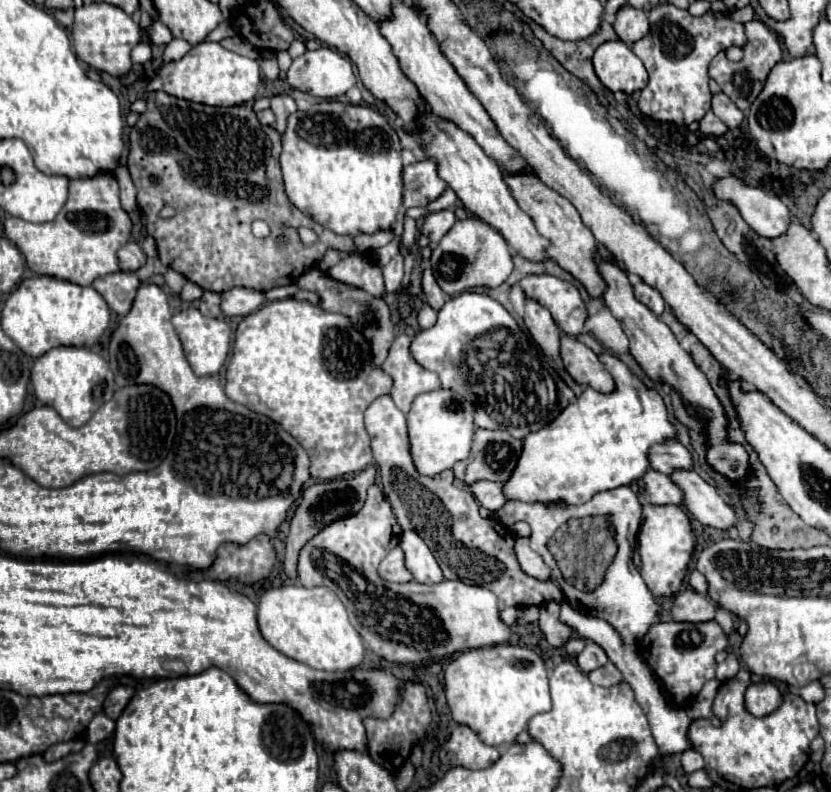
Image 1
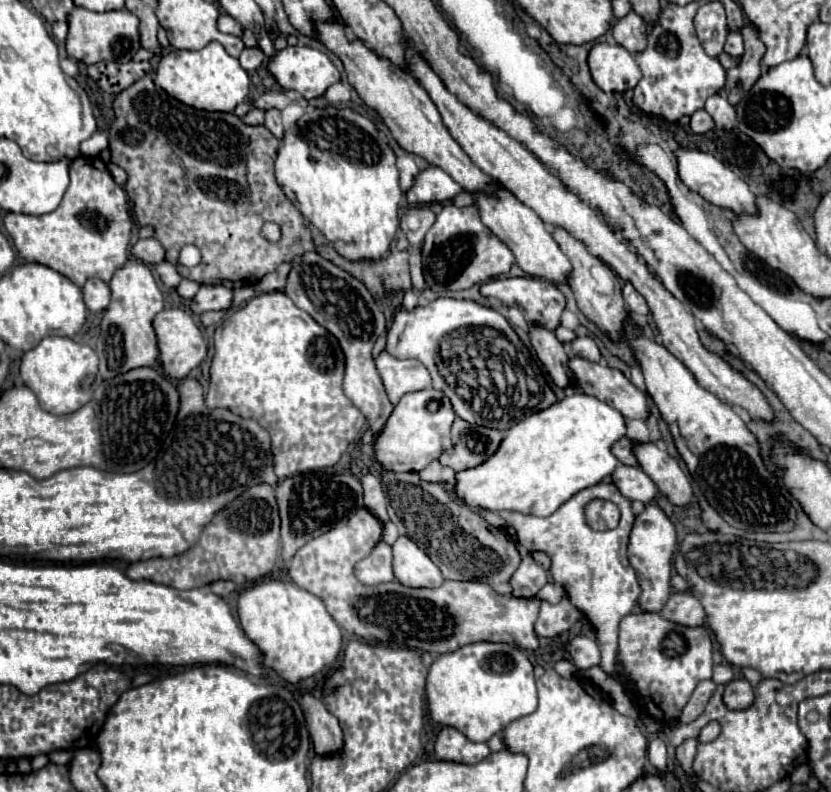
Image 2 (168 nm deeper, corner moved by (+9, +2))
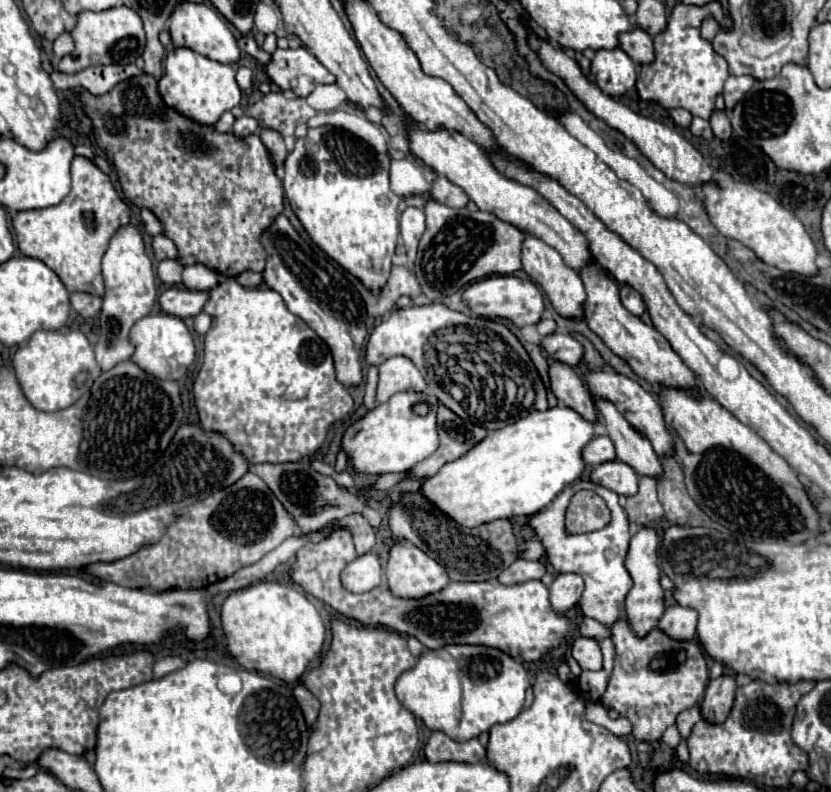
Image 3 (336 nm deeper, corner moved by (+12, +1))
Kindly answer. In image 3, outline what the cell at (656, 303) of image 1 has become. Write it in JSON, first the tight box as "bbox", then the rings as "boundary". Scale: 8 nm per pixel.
{"bbox":[621,285,645,315],"boundary":[[[621,285],[621,303],[623,307],[633,313],[633,315],[641,315],[645,311],[645,303],[643,303],[643,297],[639,291],[635,291],[633,287],[629,285]]]}

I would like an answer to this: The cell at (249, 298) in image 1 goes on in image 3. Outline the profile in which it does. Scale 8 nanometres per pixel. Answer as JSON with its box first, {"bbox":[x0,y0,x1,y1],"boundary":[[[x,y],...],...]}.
{"bbox":[159,287,207,317],"boundary":[[[173,287],[161,293],[159,305],[163,313],[171,313],[175,317],[195,317],[203,311],[203,305],[207,301],[207,293],[203,291],[191,291],[185,287]]]}

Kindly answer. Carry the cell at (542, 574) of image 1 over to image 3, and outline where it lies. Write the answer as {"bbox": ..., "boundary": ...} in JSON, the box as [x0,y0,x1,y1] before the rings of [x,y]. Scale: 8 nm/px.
{"bbox":[497,557,547,585],"boundary":[[[519,557],[497,577],[497,581],[503,585],[515,585],[515,583],[525,583],[529,579],[541,579],[545,573],[547,569],[541,561],[527,561]]]}

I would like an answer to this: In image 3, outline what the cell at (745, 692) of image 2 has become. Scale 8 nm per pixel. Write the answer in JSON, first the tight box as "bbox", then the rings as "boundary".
{"bbox":[699,675,737,723],"boundary":[[[721,675],[717,679],[711,679],[705,689],[705,697],[699,705],[701,717],[709,723],[723,723],[735,701],[735,689],[737,683],[731,675]]]}

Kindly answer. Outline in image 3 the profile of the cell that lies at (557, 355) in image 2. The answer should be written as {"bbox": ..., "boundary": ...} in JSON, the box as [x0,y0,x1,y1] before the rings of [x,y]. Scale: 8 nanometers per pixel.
{"bbox":[549,361,597,423],"boundary":[[[551,361],[549,379],[551,379],[551,391],[563,405],[571,407],[585,421],[591,421],[591,423],[597,421],[597,411],[595,411],[591,393],[583,385],[581,377],[573,371],[573,367],[559,361]]]}

